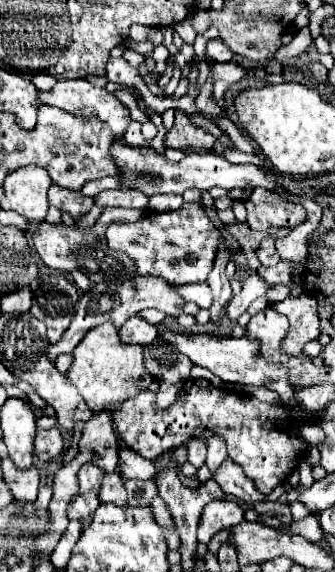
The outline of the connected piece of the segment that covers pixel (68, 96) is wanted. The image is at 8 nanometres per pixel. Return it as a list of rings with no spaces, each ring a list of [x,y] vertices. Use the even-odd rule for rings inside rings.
[[[63,79],[63,81],[57,81],[57,85],[47,91],[47,93],[39,93],[41,101],[45,105],[51,105],[51,107],[59,107],[63,111],[69,111],[77,117],[99,117],[103,123],[109,125],[109,129],[115,133],[115,137],[123,135],[131,123],[131,115],[129,115],[129,109],[127,105],[123,105],[113,93],[109,93],[107,89],[99,89],[95,85],[91,85],[89,81],[83,81],[83,79]]]

